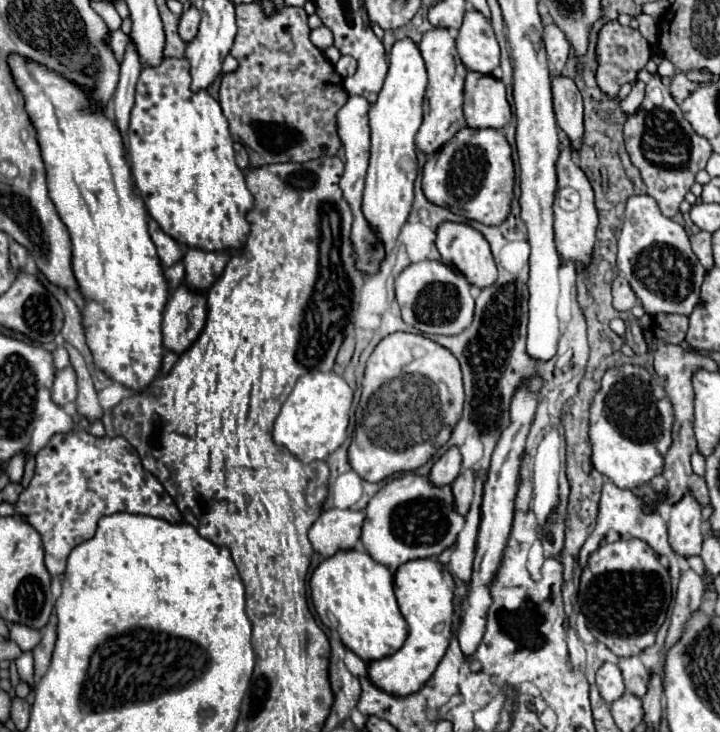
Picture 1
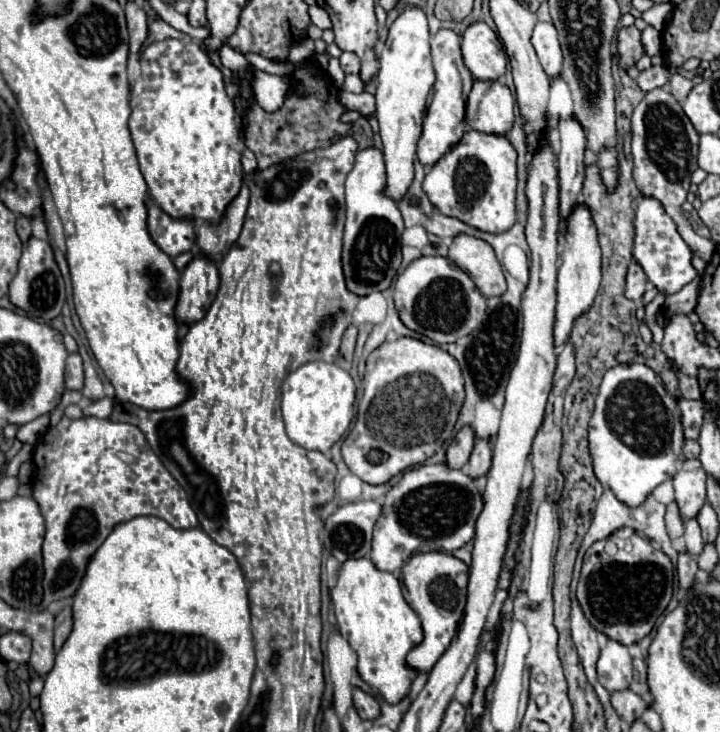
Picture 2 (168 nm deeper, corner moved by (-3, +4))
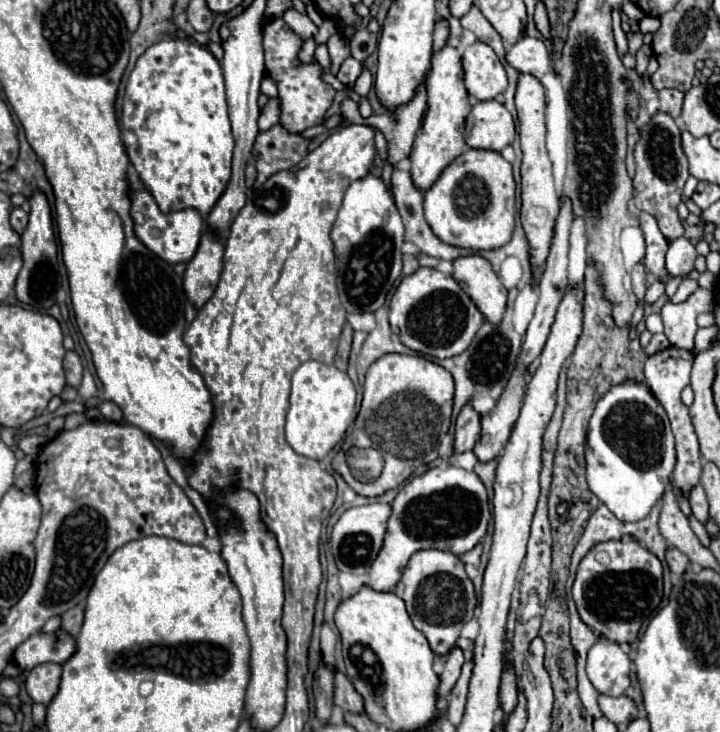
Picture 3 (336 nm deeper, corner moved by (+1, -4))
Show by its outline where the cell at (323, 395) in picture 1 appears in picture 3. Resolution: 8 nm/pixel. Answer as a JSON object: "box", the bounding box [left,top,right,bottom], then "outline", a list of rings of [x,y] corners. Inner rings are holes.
{"box":[285,360,355,460],"outline":[[[317,360],[301,364],[291,378],[291,398],[285,422],[289,446],[301,456],[323,460],[355,420],[355,398],[355,386],[345,372]]]}

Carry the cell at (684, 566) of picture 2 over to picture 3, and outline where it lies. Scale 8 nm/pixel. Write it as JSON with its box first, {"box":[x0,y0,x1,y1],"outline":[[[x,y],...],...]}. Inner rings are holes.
{"box":[667,548,689,574],"outline":[[[669,548],[669,550],[667,550],[667,564],[669,564],[671,572],[683,574],[683,572],[687,570],[687,566],[689,566],[689,560],[687,560],[687,556],[681,554],[677,548]]]}

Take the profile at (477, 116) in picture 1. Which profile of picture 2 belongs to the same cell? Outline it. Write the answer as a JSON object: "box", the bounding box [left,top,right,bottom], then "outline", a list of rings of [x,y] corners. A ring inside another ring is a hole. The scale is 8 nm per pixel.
{"box":[467,80,515,136],"outline":[[[475,80],[467,98],[467,124],[485,134],[505,136],[513,128],[515,100],[501,82]]]}

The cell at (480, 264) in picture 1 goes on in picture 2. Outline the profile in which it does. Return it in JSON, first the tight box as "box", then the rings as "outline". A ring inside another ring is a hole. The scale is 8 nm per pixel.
{"box":[449,236,507,298],"outline":[[[457,236],[449,248],[449,258],[471,276],[475,286],[485,298],[501,296],[507,290],[507,282],[493,248],[473,236]]]}

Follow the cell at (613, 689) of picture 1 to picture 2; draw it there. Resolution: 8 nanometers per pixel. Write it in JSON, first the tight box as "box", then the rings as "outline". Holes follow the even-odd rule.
{"box":[597,640,633,692],"outline":[[[609,640],[599,654],[597,676],[599,676],[599,682],[609,692],[625,690],[633,678],[633,666],[631,666],[631,656],[627,652],[627,646],[623,646],[621,642]]]}

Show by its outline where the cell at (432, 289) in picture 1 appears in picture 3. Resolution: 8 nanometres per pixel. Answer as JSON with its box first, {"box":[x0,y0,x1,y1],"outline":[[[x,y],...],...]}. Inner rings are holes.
{"box":[389,268,483,358],"outline":[[[417,268],[401,280],[391,298],[389,324],[411,350],[435,358],[449,358],[467,350],[483,324],[483,314],[449,274],[435,268]]]}

